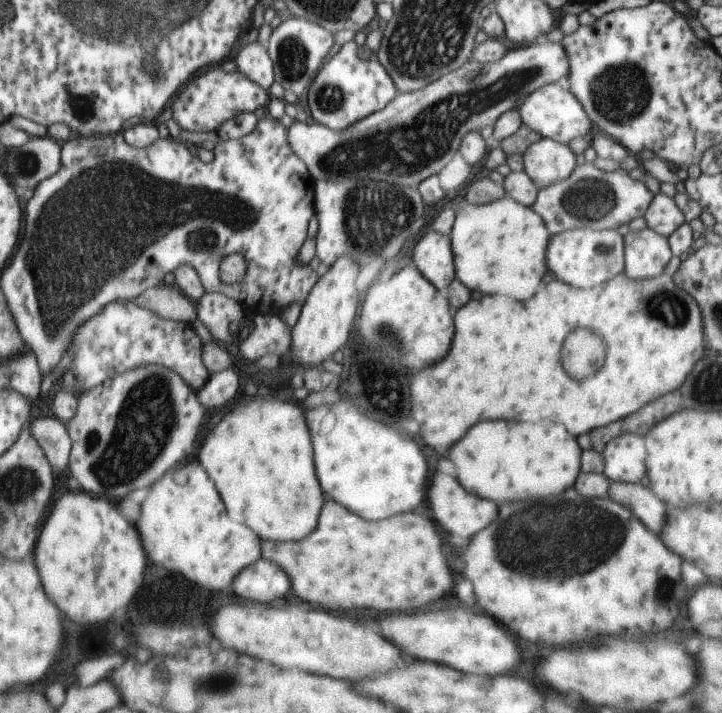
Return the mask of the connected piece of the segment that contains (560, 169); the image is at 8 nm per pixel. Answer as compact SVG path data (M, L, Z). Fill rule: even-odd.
M541 138L522 152L523 172L540 189L568 178L575 170L573 152L559 141Z

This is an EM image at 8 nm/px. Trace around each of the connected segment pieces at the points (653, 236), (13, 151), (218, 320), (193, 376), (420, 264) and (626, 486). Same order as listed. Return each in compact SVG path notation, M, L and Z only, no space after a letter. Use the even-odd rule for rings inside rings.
M642 228L637 232L628 231L625 241L626 277L633 280L652 279L659 276L669 262L671 253L667 241L653 229Z
M31 136L26 143L19 147L11 147L9 150L4 170L9 176L9 180L13 182L20 192L36 189L44 180L51 178L60 171L63 145L53 140L53 138Z
M206 293L199 303L198 320L210 331L213 338L222 345L227 342L237 342L237 348L243 340L231 334L231 322L237 320L241 323L245 321L243 306L230 296L221 293Z
M115 301L105 306L95 318L87 320L73 340L75 358L70 370L77 376L78 393L89 392L107 379L144 367L161 364L175 370L198 393L210 379L211 373L204 361L204 343L188 322L165 320L153 310L131 301Z
M428 230L414 245L411 263L420 269L425 280L430 281L442 293L448 291L449 283L455 279L448 236Z
M609 481L607 498L611 502L627 508L653 534L661 532L661 528L665 524L663 518L667 516L667 510L665 510L665 503L661 502L649 488L643 487L640 483Z

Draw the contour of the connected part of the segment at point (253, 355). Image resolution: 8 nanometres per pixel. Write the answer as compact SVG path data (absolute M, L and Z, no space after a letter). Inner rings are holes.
M279 314L255 316L257 326L253 334L241 344L241 352L250 362L264 356L283 356L293 348L293 329Z

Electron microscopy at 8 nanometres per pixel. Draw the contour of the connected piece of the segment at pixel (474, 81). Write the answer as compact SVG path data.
M545 42L544 44L531 43L522 47L509 47L505 56L502 56L497 62L489 64L481 64L481 62L472 61L463 63L456 71L444 74L441 78L437 78L432 83L427 84L423 88L408 93L400 93L396 95L396 98L387 104L385 108L380 111L373 112L372 115L365 117L353 123L351 127L343 128L343 130L333 130L327 128L324 124L315 122L314 124L307 124L307 122L294 120L293 124L289 126L289 144L292 144L293 150L297 153L297 156L301 157L301 160L308 164L309 170L316 180L341 180L341 179L355 179L362 181L383 181L391 184L397 184L397 186L417 186L422 180L428 179L431 175L436 175L443 166L453 158L455 154L455 148L460 148L459 142L463 139L468 132L480 132L485 126L491 126L505 110L509 110L515 102L523 102L523 99L532 94L533 90L541 88L549 83L557 83L564 81L568 76L568 53L565 52L564 45L560 42Z

